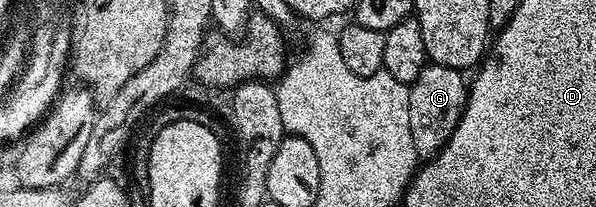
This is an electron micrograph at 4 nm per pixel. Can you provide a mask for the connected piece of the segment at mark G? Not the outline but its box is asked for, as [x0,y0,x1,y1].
[409,62,468,160]

